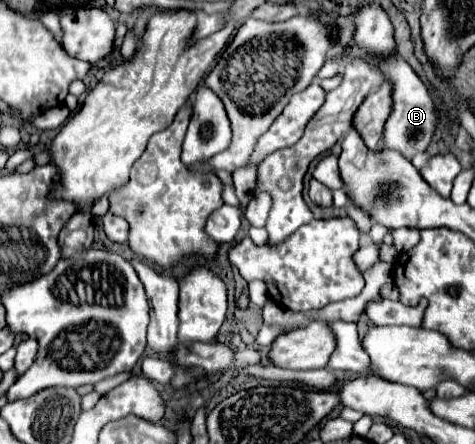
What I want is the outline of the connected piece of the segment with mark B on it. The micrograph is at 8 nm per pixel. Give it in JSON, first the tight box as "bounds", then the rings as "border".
{"bounds":[379,55,439,159],"border":[[[393,55],[387,63],[381,63],[379,69],[383,71],[385,77],[393,81],[393,111],[385,123],[385,133],[383,133],[383,147],[399,151],[405,159],[413,159],[417,153],[427,151],[439,117],[437,117],[437,105],[427,89],[427,85],[415,75],[415,71],[399,57]]]}

